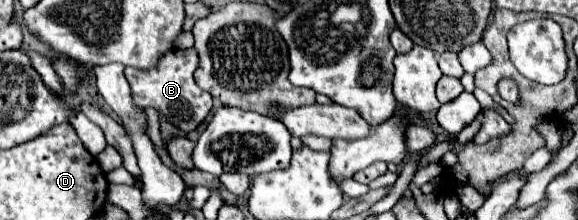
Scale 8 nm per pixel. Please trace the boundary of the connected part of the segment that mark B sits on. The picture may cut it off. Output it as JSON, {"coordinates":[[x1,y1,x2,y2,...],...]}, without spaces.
{"coordinates":[[168,50,160,62,150,70,138,70,128,68,128,82,132,88,132,102,134,106,146,108,152,106,154,110,160,110,174,126,178,126,184,132,192,132,210,112,212,108,212,96,194,82,194,70,196,70,196,50]]}

